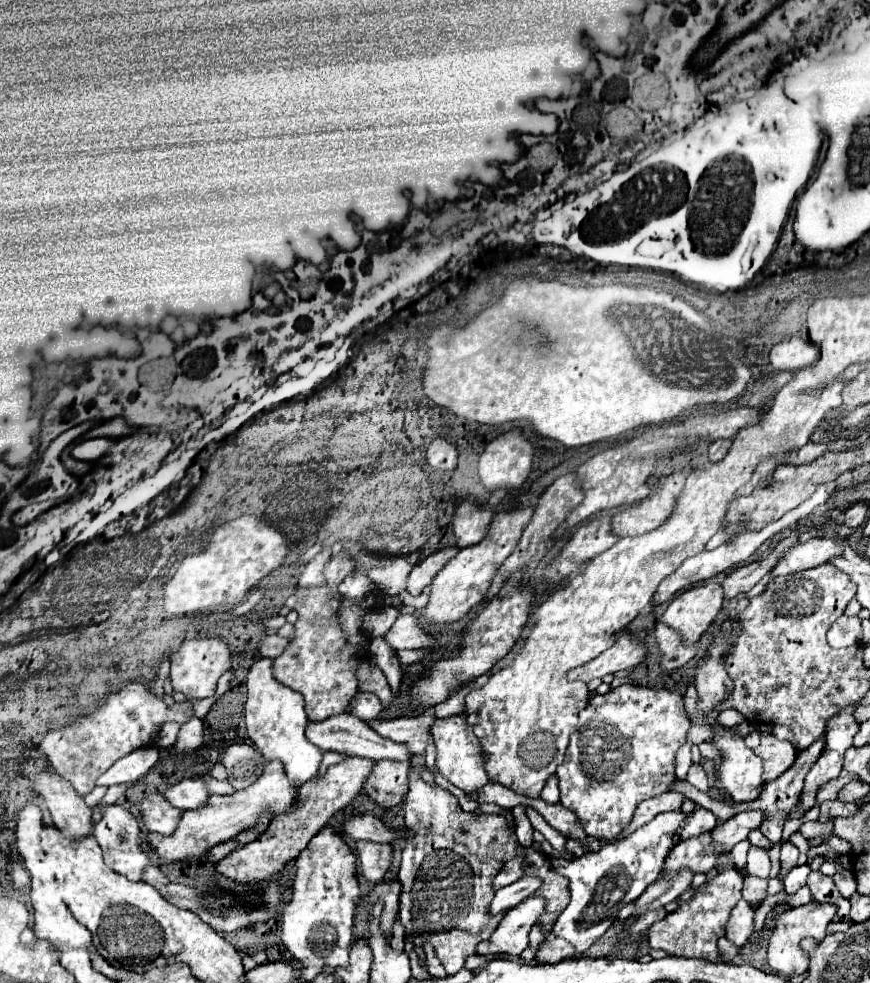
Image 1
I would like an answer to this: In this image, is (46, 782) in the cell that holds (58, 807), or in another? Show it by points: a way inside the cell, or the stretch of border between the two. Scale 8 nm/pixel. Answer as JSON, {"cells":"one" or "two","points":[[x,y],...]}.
{"cells":"one","points":[[55,803]]}

